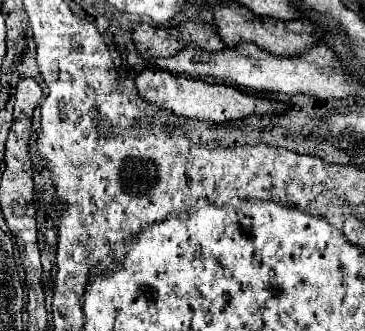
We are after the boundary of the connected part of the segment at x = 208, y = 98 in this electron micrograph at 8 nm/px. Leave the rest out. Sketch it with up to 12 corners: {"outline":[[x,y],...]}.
{"outline":[[143,70],[141,98],[177,116],[225,122],[285,104],[227,84]]}

